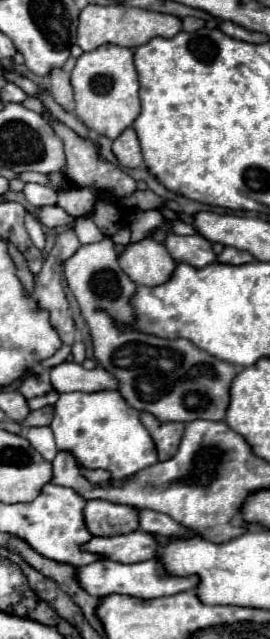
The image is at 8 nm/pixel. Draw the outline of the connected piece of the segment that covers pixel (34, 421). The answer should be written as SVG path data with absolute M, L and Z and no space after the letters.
M45 405L37 411L31 411L29 417L21 423L23 427L35 427L35 425L51 425L53 421L53 405Z

